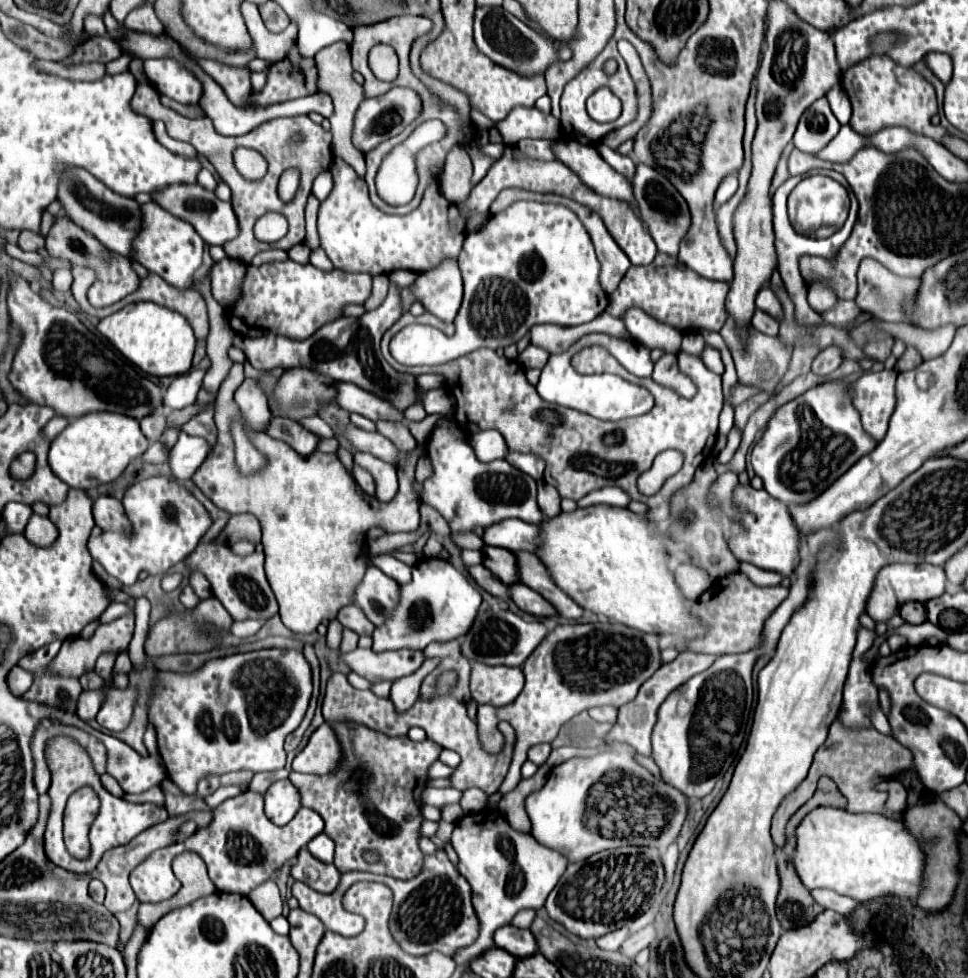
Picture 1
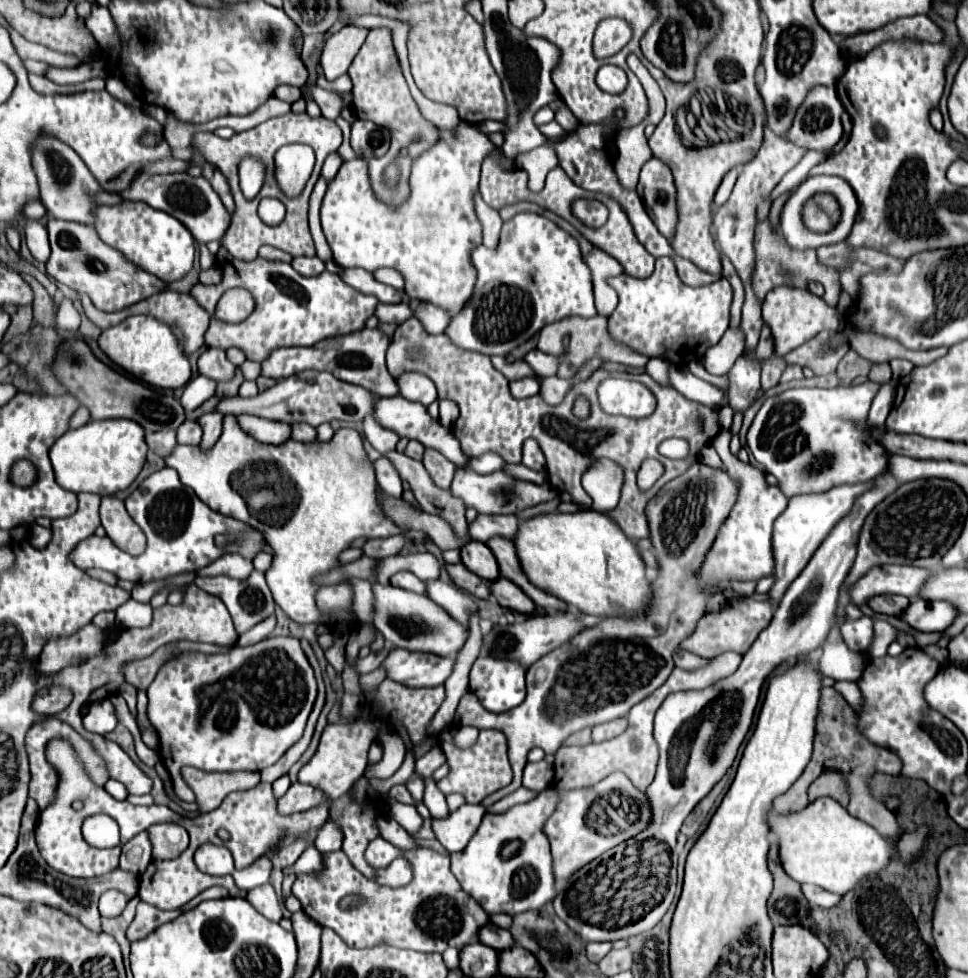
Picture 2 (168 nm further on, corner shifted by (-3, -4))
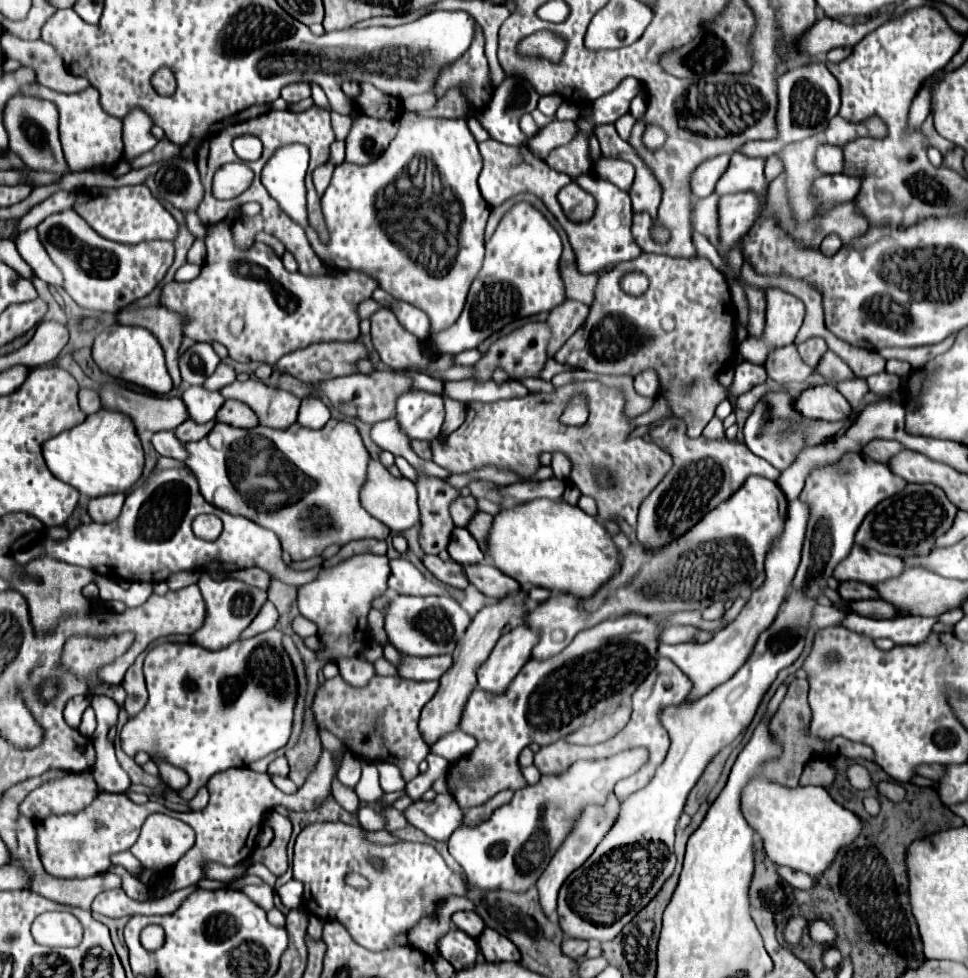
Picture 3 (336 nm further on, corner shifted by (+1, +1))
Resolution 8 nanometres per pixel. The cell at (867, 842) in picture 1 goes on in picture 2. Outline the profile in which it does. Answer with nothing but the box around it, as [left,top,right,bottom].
[770,797,890,895]

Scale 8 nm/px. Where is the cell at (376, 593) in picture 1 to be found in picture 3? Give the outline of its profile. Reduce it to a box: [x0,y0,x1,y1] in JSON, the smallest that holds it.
[384,596,470,656]

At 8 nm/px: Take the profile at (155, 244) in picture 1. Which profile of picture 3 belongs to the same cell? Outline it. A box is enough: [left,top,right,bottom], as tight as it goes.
[76,184,178,244]

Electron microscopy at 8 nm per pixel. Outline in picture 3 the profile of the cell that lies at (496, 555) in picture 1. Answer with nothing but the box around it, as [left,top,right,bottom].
[448,528,484,566]

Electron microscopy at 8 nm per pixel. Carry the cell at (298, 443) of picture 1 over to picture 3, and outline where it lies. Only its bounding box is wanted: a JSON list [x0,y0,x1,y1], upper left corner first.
[216,400,260,430]

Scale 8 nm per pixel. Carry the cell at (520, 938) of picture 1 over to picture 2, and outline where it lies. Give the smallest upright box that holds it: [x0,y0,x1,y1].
[478,923,514,951]

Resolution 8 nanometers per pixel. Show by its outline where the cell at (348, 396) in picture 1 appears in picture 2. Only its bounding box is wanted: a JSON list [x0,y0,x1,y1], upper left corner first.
[374,397,468,467]

